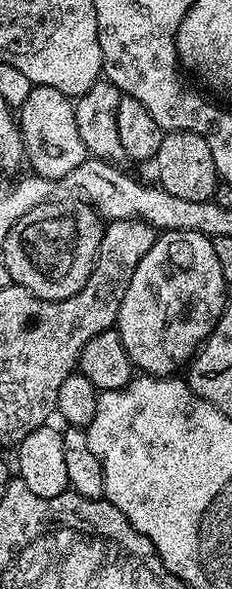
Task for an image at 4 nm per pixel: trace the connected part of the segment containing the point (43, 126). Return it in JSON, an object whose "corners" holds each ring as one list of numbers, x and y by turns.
{"corners":[[32,85,25,104,17,108,17,121,23,135,26,165,43,178,66,179,73,168,89,157,85,144,81,144,81,132,77,132,75,103,68,95,57,92,57,88]]}

